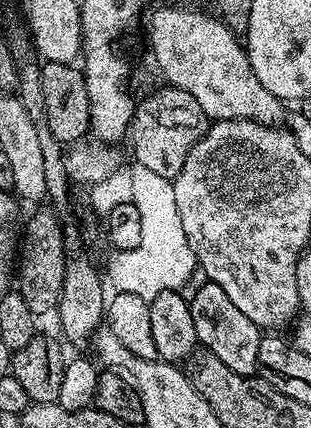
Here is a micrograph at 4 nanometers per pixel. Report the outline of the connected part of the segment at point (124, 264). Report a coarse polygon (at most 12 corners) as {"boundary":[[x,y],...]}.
{"boundary":[[130,168],[139,247],[109,265],[118,293],[150,302],[198,268],[172,180]]}

